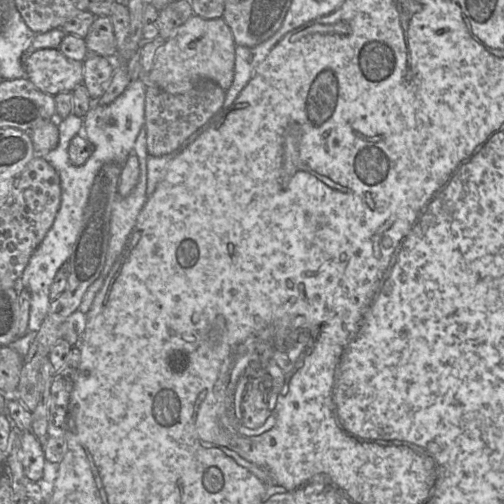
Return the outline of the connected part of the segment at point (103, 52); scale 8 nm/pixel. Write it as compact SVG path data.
M96 16L84 40L89 54L111 60L117 55L113 26L108 16Z

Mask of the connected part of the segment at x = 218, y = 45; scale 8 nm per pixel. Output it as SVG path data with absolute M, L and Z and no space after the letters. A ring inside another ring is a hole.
M193 14L166 39L145 79L170 94L185 93L204 80L216 82L226 91L233 82L235 46L231 29L222 17L204 19Z

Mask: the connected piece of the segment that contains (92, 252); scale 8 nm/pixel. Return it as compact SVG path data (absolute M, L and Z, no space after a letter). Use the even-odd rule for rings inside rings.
M109 162L104 164L96 175L84 210L82 224L76 243L68 259L69 277L65 290L50 302L47 315L63 319L74 314L89 286L100 276L106 261L110 239L110 220L112 206L118 195L118 182L123 164Z

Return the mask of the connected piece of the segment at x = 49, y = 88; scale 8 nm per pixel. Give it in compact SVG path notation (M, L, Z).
M39 49L25 59L26 78L40 91L55 96L83 83L83 61L67 58L59 49Z

